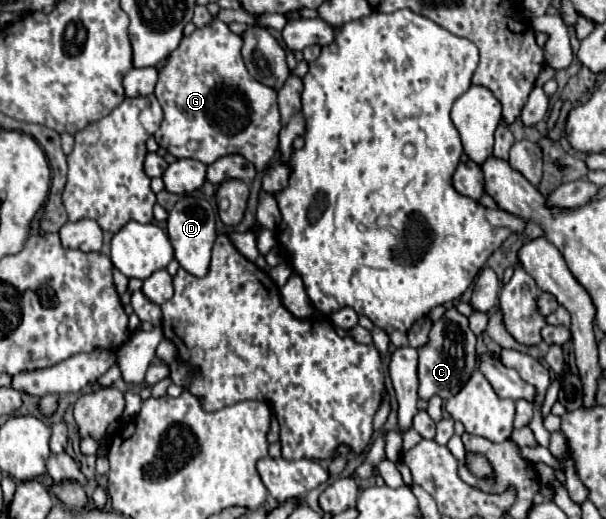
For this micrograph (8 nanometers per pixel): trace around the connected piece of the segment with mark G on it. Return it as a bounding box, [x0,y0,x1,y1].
[154,19,280,171]

